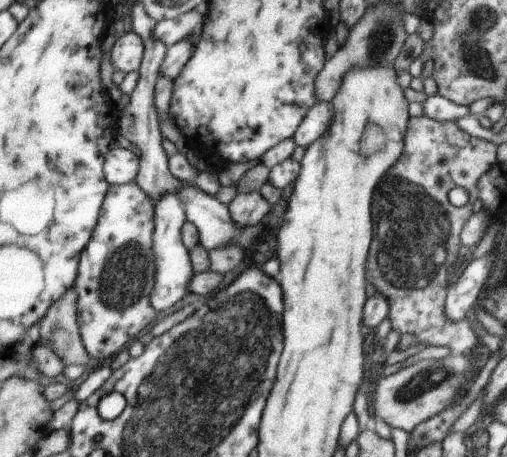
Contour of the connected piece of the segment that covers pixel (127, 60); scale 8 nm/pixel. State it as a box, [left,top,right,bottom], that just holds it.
[111,29,147,74]

